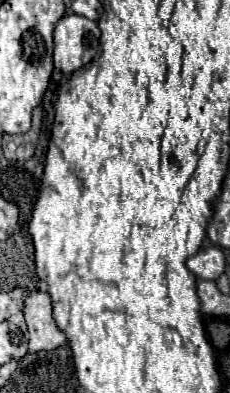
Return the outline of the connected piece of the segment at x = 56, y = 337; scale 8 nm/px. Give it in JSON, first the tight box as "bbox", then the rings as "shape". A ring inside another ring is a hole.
{"bbox":[23,290,67,352],"shape":[[[35,290],[23,300],[23,316],[29,330],[29,352],[55,350],[67,342],[51,314],[51,298],[45,290]]]}

